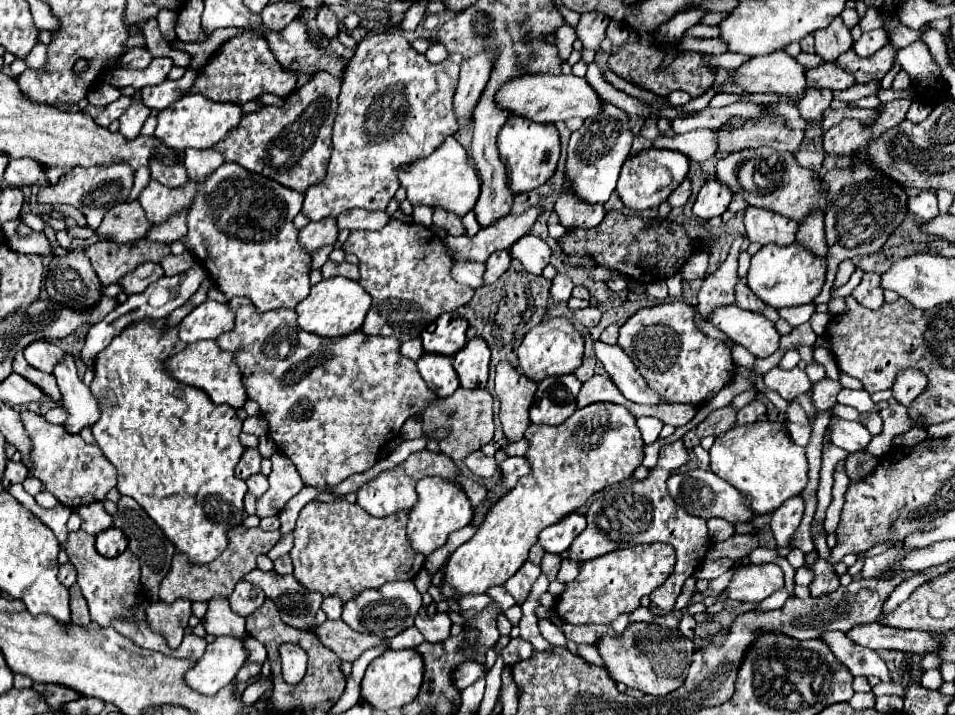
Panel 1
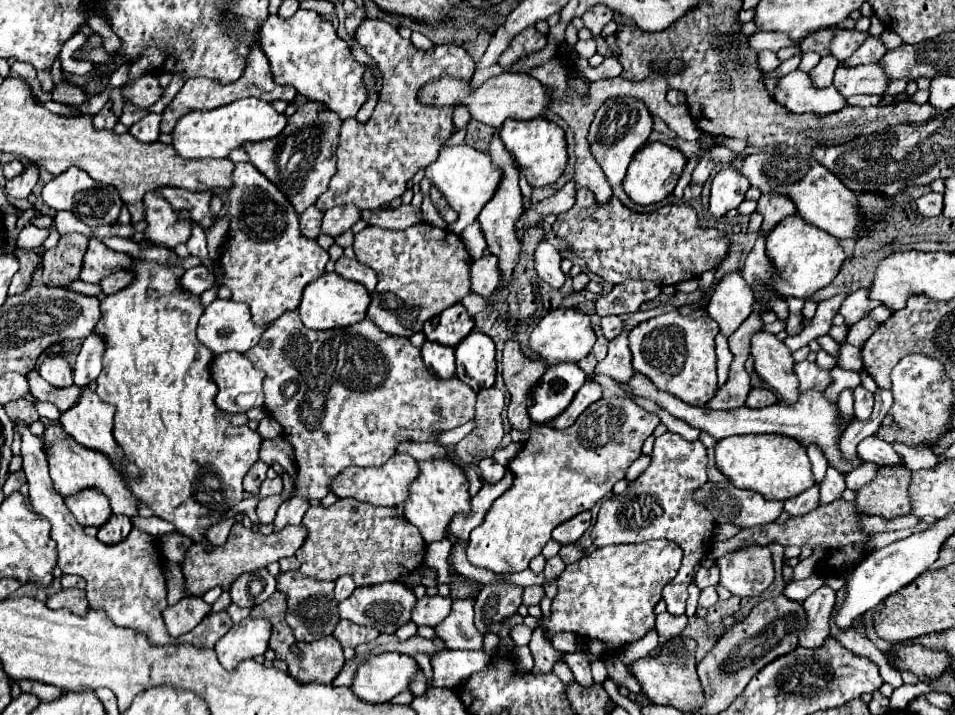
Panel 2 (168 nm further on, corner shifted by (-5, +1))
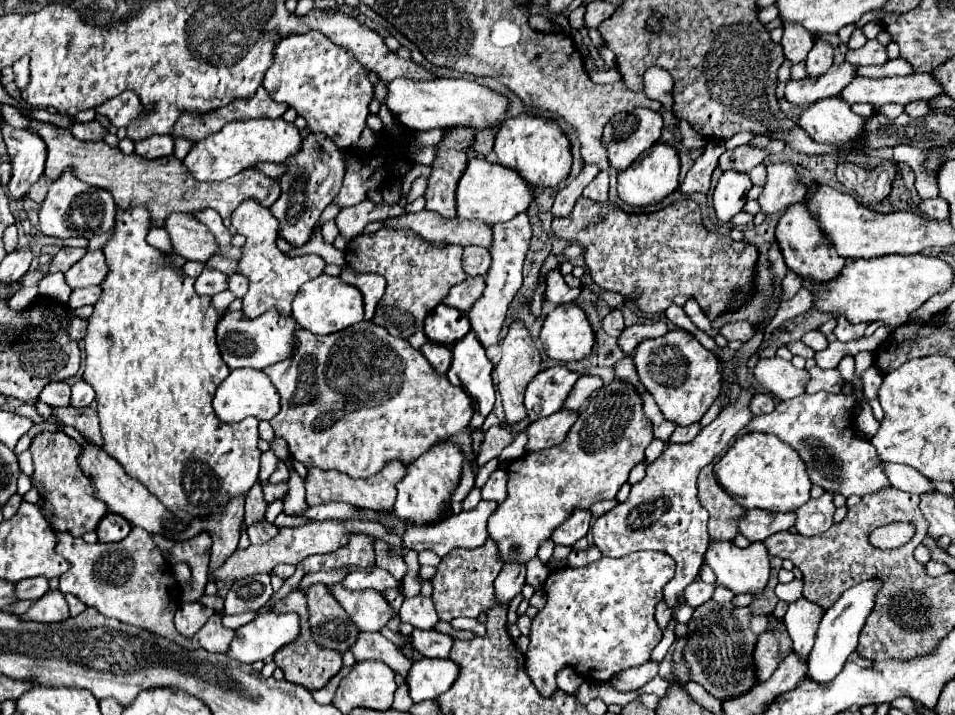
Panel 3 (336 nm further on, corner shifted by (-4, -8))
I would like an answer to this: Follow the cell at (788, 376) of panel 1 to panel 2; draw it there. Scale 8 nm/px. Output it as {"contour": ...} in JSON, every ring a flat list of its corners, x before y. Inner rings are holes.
{"contour":[[810,361,796,363,796,365,794,365,794,373,796,373,798,381,800,381,800,385,798,385,798,391,800,391,800,393,810,391,810,389,824,391,826,385,830,383,828,371,818,369,818,365,816,365,816,363,810,363]]}

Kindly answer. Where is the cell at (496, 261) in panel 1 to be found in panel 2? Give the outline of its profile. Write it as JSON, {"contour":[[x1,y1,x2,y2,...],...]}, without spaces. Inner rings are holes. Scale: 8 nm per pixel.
{"contour":[[486,255,478,261,472,263,470,267,470,281,472,281,472,291,486,297,490,295,498,285,500,285,500,265,498,257]]}

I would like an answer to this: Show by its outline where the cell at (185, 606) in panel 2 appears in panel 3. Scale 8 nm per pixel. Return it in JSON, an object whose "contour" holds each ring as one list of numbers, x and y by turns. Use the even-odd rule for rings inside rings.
{"contour":[[185,602,175,614,175,628,179,634,191,638,213,614,215,610,203,606,201,602]]}

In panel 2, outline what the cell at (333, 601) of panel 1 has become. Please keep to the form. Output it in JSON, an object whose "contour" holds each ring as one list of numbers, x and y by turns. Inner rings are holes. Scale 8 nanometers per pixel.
{"contour":[[338,577,338,581,336,581,336,589,334,589,334,597,336,597,336,601,340,603,340,601,344,601,352,591,354,591,354,581,352,581,352,577]]}

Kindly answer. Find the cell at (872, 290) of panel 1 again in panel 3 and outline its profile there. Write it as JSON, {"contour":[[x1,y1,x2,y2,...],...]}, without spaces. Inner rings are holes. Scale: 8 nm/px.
{"contour":[[837,318,837,328,833,330,835,338,839,342,849,342,849,340,859,340,865,336,865,328,867,324,859,324,859,326,849,326,849,322,845,318]]}

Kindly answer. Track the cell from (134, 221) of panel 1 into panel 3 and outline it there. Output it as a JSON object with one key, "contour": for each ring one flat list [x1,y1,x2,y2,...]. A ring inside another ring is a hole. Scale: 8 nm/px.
{"contour":[[171,214,171,218,167,218,165,230,169,232,177,254,187,260,197,260,205,264,211,256,219,254,219,244,215,242,215,236,195,216]]}

